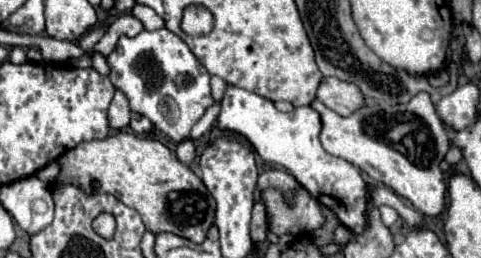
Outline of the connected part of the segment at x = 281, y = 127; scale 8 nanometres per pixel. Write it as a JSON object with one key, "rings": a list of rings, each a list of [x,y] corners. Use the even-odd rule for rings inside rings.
{"rings":[[[229,85],[221,99],[219,127],[241,133],[251,141],[251,145],[257,149],[263,161],[285,167],[297,179],[297,183],[305,187],[309,195],[315,197],[321,205],[331,209],[347,229],[351,229],[357,235],[361,235],[367,229],[369,185],[363,181],[361,171],[355,165],[351,165],[345,159],[333,157],[323,149],[319,141],[321,117],[311,105],[297,107],[291,113],[281,113],[275,109],[271,99]],[[333,199],[341,207],[333,207]]]}

